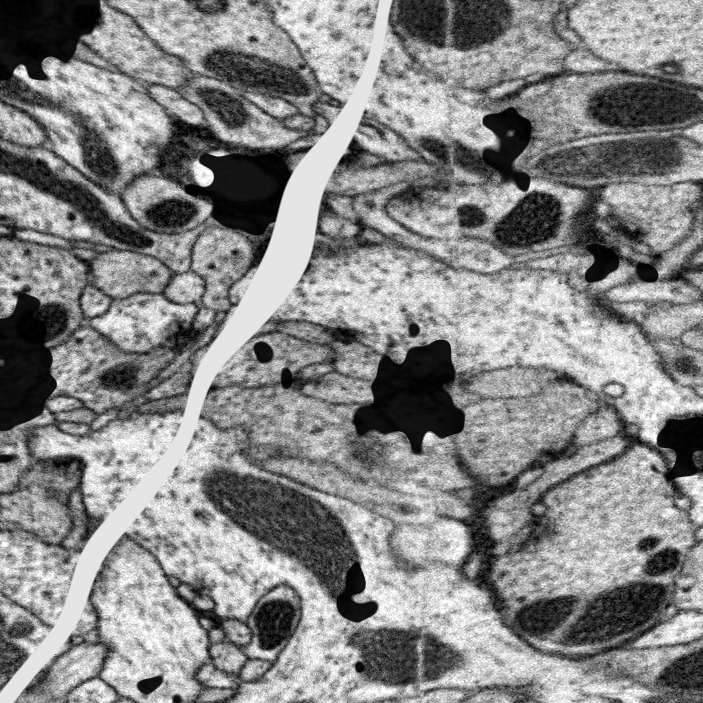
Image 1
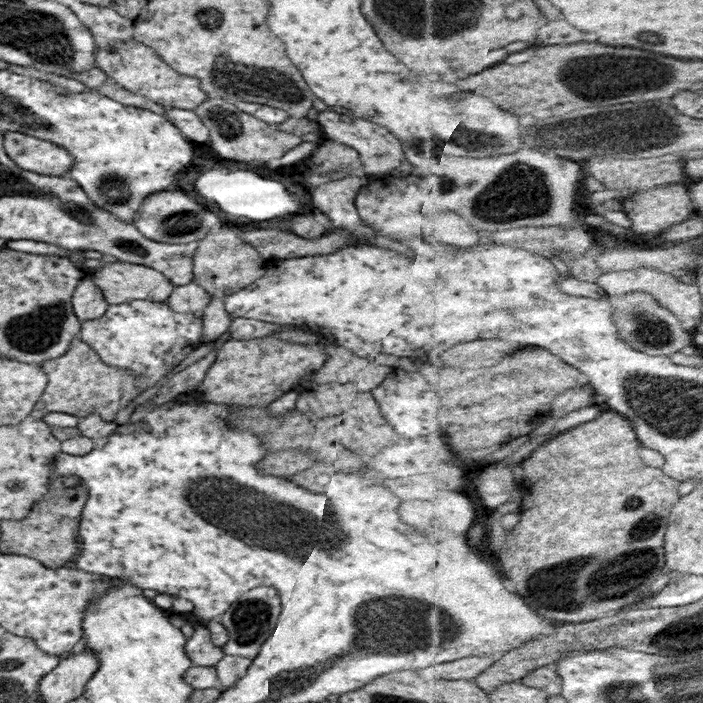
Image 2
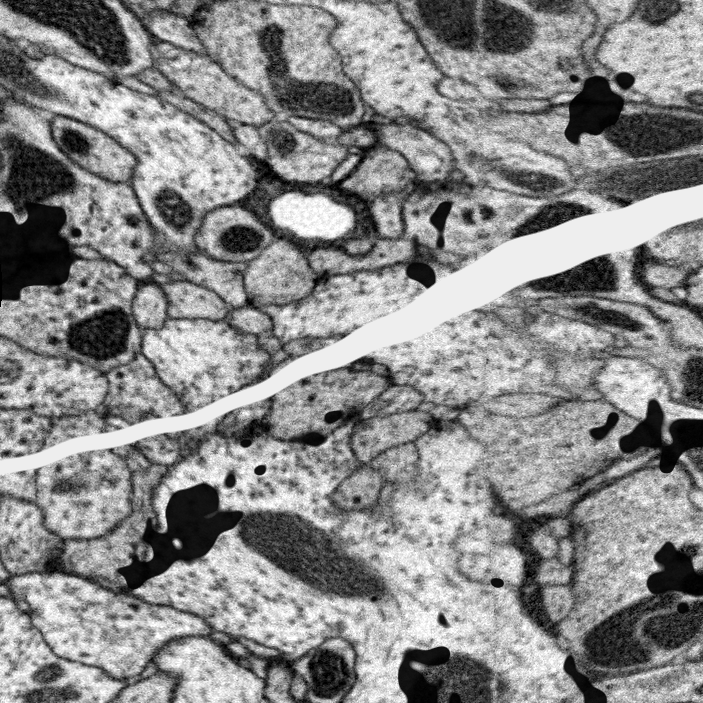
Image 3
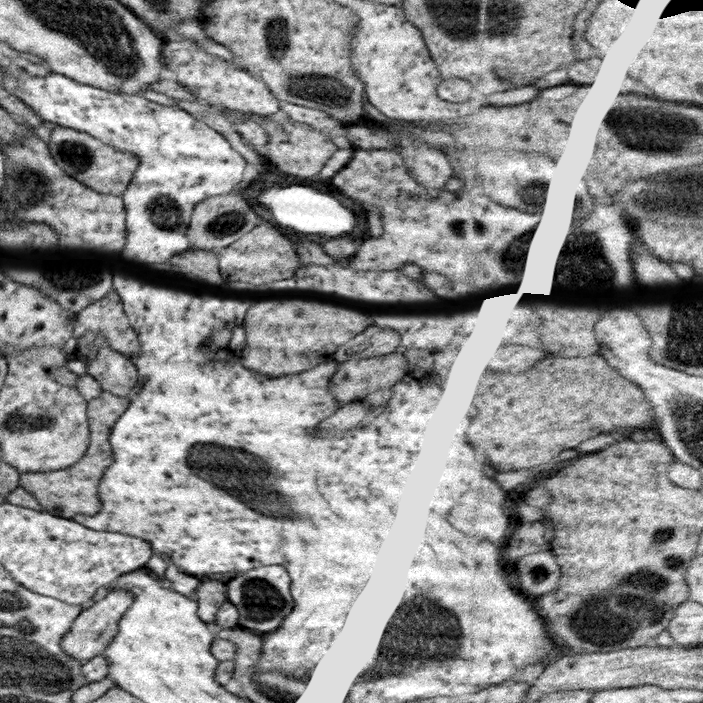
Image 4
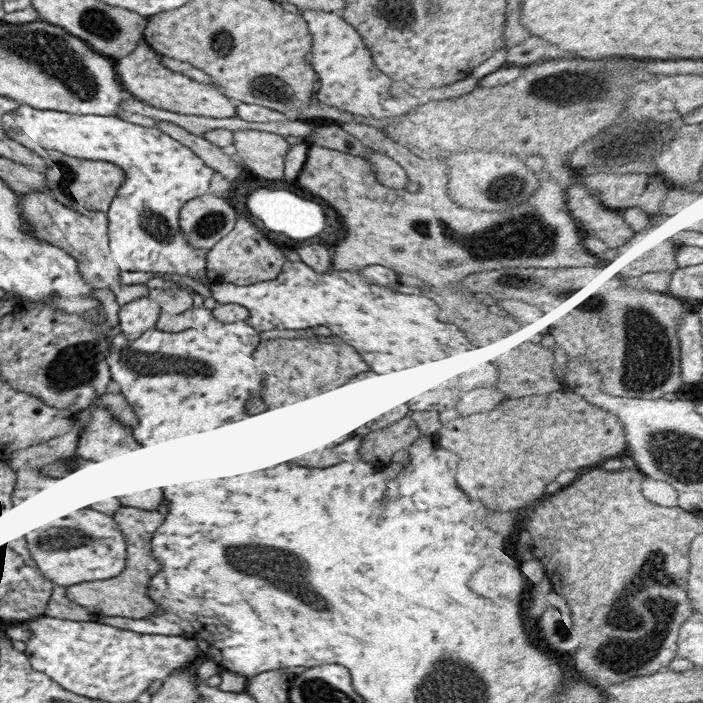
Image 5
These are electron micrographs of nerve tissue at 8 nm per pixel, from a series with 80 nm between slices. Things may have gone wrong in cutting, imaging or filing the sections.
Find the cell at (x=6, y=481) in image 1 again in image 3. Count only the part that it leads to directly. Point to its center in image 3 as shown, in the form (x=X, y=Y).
(x=84, y=513)

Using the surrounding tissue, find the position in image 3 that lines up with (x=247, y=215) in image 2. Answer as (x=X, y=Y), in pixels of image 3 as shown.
(x=300, y=233)

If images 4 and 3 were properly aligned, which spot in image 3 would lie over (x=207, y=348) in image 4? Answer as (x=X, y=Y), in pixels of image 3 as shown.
(x=241, y=419)

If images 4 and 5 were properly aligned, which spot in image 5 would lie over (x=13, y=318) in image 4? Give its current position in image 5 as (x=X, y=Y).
(x=15, y=423)

